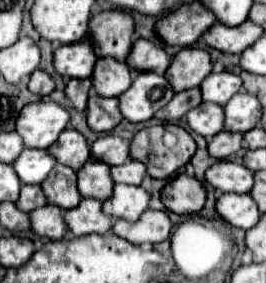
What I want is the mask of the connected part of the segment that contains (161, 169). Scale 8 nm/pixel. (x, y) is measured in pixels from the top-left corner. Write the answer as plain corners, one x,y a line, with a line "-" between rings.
149,126
133,136
129,154
145,164
151,178
171,178
193,158
195,140
181,126

